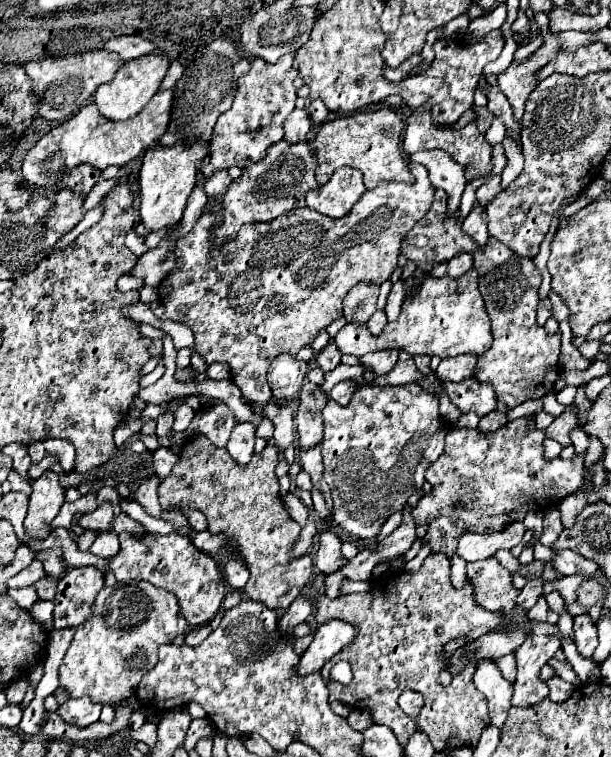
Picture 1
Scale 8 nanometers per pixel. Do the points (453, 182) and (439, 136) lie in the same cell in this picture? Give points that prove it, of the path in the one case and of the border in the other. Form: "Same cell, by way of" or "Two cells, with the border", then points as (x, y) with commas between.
Two cells, with the border (407, 157), (422, 150), (442, 149), (447, 151), (460, 166), (464, 167), (465, 179), (468, 182)

